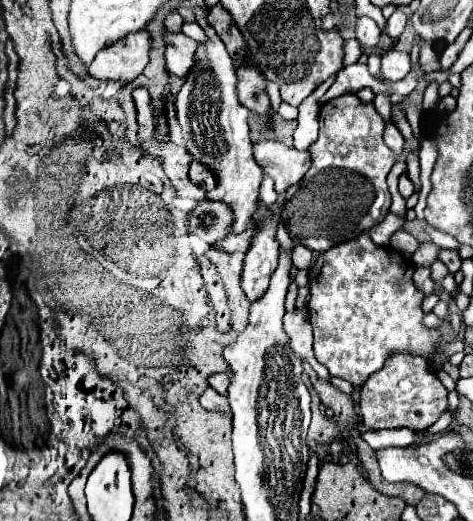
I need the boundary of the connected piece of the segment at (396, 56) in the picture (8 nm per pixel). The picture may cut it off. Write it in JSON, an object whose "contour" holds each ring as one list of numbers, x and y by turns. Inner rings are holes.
{"contour":[[389,51,381,60,380,77,397,81,403,79,411,71,411,57,405,51]]}

